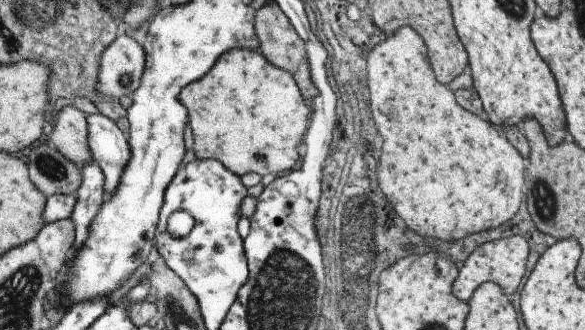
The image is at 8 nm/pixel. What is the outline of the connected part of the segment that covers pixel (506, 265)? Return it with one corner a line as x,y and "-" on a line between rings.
521,236
491,240
482,243
479,247
474,247
471,255
462,263
461,269
458,269
457,277
451,284
451,295
467,302
473,291
485,282
493,282
502,289
504,294
511,295
521,283
521,277
525,273
527,255
527,241

